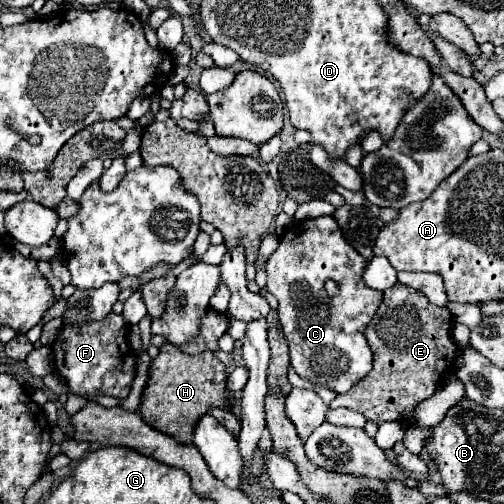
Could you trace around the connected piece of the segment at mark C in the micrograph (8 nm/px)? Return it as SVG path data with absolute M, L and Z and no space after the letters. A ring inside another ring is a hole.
M318 216L304 222L294 222L290 230L286 230L286 234L280 238L278 250L270 256L266 264L266 290L278 300L278 320L290 346L290 364L294 366L300 378L318 386L326 386L338 394L348 392L358 380L362 380L372 370L372 350L366 342L364 330L382 302L382 292L372 290L364 284L362 274L366 264L368 260L362 258L344 240L342 230L332 216ZM328 278L338 284L336 296L326 294L324 282Z

